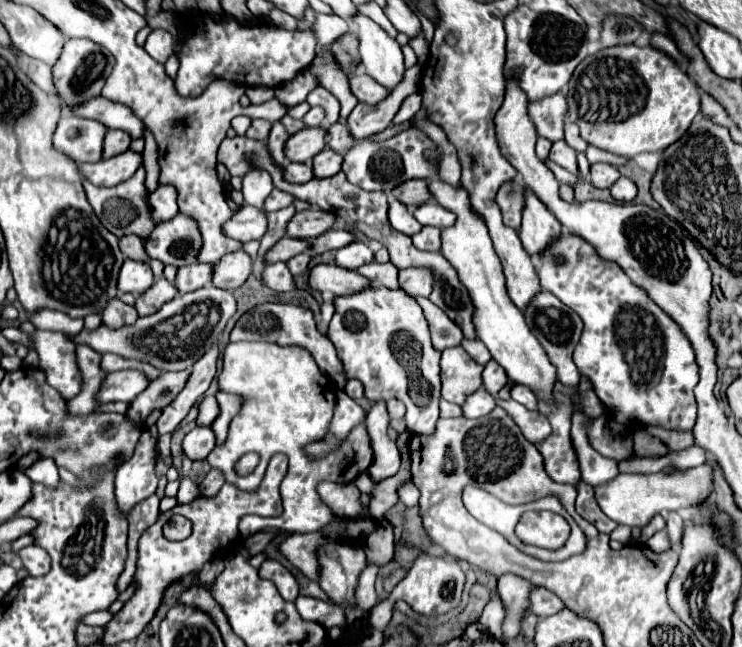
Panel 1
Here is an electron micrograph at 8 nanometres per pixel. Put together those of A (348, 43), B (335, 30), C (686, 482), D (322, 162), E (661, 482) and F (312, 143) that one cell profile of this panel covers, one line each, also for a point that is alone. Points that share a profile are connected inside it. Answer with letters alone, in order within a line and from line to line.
A
B
C E
D
F

